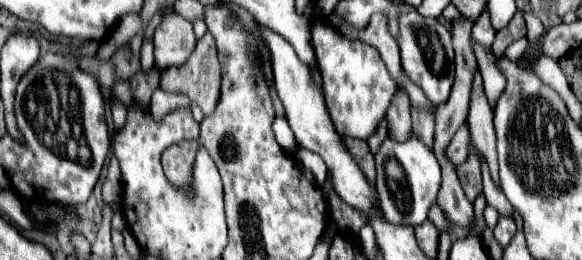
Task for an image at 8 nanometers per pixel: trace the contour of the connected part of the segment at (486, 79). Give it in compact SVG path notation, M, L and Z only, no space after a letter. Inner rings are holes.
M473 40L473 48L475 48L475 54L477 54L479 72L483 76L483 86L485 86L489 104L491 104L491 108L495 108L495 102L497 102L497 98L501 96L501 92L505 88L505 76L495 66L495 56L493 56L491 50L479 46L475 40Z

